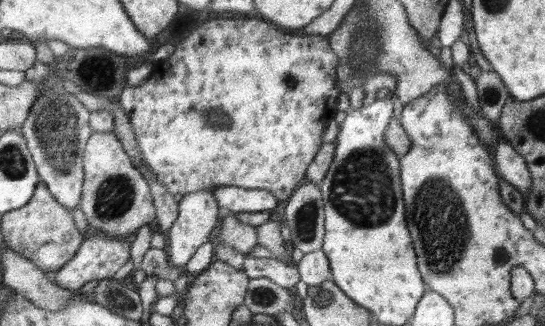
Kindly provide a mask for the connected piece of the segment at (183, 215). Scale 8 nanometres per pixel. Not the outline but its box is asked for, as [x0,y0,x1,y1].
[165,191,222,267]

